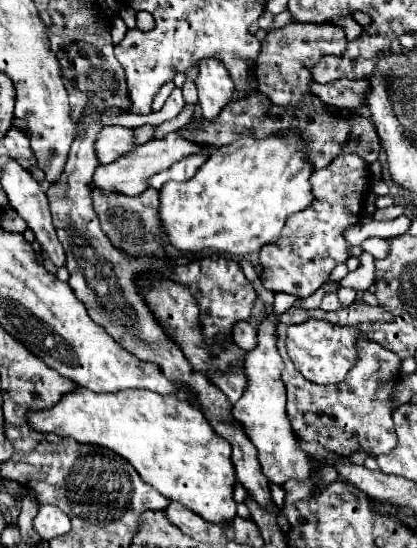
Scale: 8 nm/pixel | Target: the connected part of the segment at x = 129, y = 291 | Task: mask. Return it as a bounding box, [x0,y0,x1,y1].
[45,95,275,507]

